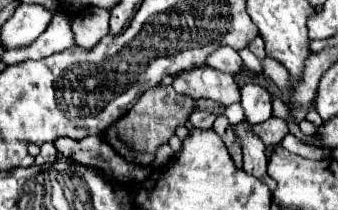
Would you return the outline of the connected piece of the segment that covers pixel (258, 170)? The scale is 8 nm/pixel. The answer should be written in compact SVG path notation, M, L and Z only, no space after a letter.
M241 122L235 126L235 134L239 136L243 144L243 170L247 174L253 174L257 180L265 182L269 190L277 188L277 182L267 174L267 154L265 154L265 144L251 132L251 128Z

